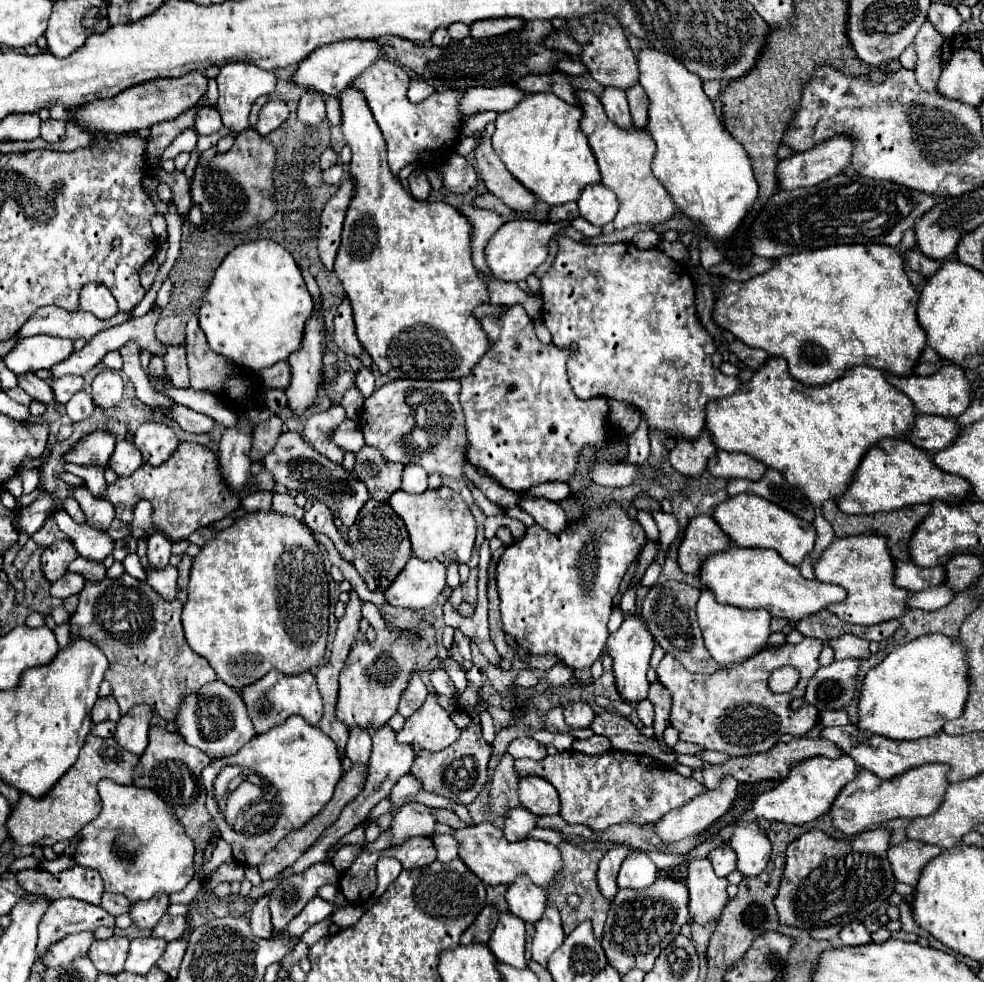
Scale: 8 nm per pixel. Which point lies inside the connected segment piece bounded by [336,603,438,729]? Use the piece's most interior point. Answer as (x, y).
(376, 673)

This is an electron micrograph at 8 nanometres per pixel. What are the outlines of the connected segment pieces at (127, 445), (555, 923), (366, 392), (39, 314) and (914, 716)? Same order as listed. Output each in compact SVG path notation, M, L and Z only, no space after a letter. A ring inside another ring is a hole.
M128 439L118 441L108 461L108 467L112 467L118 477L126 477L132 475L140 465L142 465L142 455L138 455L138 447Z
M548 899L546 901L546 913L542 915L542 921L536 925L536 933L532 939L532 957L540 965L546 965L548 957L562 945L564 931L558 907Z
M362 367L360 373L356 375L356 387L360 389L364 399L374 393L374 375L372 375L372 371L368 367Z
M56 305L38 309L18 331L18 339L46 333L46 335L58 335L66 339L84 339L90 341L96 333L106 331L114 325L122 325L132 319L132 313L118 311L110 319L98 319L92 313L86 311L66 311L58 309Z
M924 635L898 645L862 681L858 701L858 731L866 737L882 735L894 741L922 739L942 731L942 725L962 715L968 697L966 649L946 635Z

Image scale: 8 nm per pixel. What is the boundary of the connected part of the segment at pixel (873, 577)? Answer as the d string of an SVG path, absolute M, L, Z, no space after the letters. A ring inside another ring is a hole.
M858 535L846 539L834 539L814 563L816 579L822 583L834 583L846 589L846 601L830 605L830 611L846 623L854 625L878 625L890 619L898 619L906 613L906 599L910 591L892 583L894 559L886 547L886 539L878 535Z

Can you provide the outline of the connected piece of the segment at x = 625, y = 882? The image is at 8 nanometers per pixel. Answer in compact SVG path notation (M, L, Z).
M630 853L618 871L618 887L644 889L654 883L658 869L646 853Z

